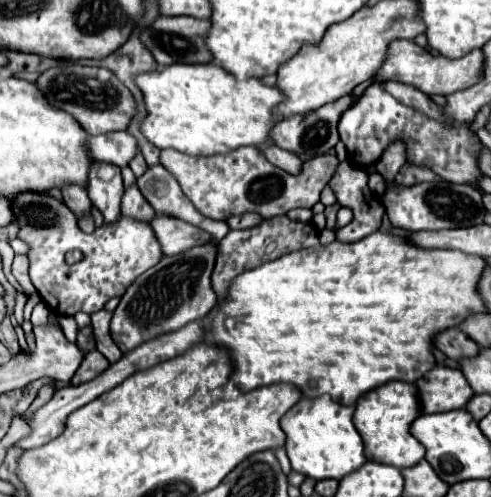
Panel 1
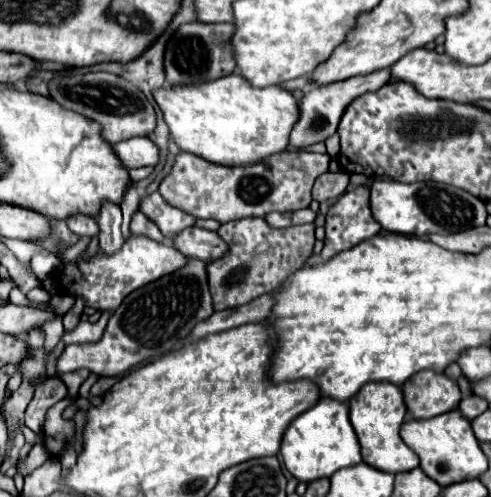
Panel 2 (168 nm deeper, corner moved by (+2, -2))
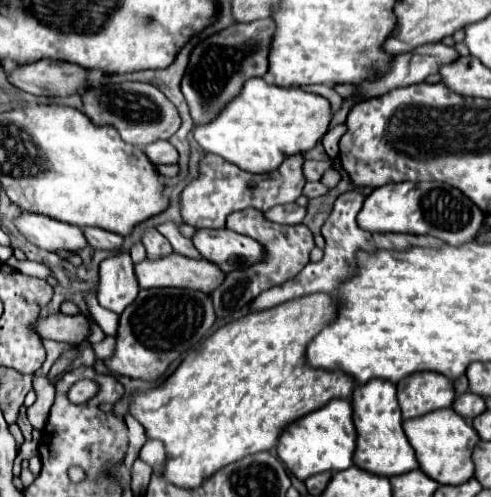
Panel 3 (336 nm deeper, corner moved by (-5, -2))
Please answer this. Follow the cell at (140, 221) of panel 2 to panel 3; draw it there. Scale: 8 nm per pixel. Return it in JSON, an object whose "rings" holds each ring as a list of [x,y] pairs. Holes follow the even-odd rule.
{"rings":[[[149,229],[143,235],[143,245],[147,249],[147,259],[159,259],[159,257],[167,257],[173,253],[171,243],[157,229]]]}

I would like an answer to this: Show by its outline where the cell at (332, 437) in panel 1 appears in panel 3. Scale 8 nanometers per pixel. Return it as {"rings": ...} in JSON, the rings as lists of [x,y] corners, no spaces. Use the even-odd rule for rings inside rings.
{"rings":[[[347,399],[329,401],[325,407],[303,415],[289,423],[277,441],[277,455],[285,467],[301,481],[321,471],[343,471],[351,467],[351,455],[355,451],[355,425],[351,417],[353,409]]]}

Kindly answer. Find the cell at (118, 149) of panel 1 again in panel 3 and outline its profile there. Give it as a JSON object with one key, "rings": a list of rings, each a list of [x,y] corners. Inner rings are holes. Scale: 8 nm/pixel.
{"rings":[[[155,141],[145,147],[145,155],[151,159],[153,165],[171,165],[179,161],[177,149],[169,141]]]}

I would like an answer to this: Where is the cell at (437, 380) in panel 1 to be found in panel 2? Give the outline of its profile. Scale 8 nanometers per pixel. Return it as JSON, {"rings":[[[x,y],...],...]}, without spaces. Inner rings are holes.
{"rings":[[[420,371],[404,385],[404,401],[412,419],[432,419],[458,407],[462,393],[454,379],[444,373]]]}

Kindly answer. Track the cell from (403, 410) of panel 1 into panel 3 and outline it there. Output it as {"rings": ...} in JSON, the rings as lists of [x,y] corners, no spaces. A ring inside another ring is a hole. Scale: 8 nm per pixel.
{"rings":[[[371,379],[363,385],[357,385],[351,397],[353,405],[353,423],[357,429],[357,445],[353,453],[353,465],[373,475],[393,477],[407,473],[417,467],[413,447],[409,445],[403,429],[401,429],[401,411],[397,403],[397,389],[391,381]],[[357,457],[357,463],[355,463]]]}

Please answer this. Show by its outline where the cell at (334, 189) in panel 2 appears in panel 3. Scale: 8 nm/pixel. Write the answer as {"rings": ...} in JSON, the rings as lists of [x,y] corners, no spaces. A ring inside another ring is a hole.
{"rings":[[[315,181],[315,183],[305,183],[305,187],[303,187],[303,195],[305,197],[319,197],[319,195],[325,195],[329,189],[323,185],[323,183],[319,183],[319,181]]]}

